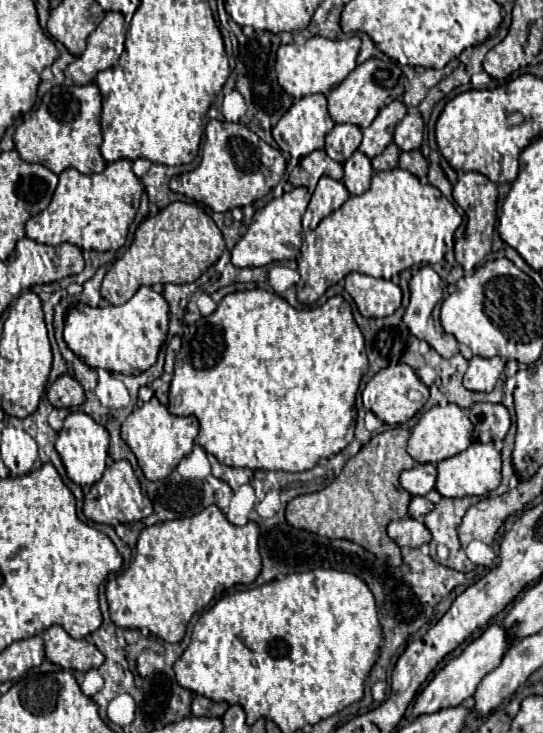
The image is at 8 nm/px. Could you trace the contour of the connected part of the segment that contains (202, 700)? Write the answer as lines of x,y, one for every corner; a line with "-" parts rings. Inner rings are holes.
193,697
193,715
195,717
221,717
227,711
227,703
213,703
207,697

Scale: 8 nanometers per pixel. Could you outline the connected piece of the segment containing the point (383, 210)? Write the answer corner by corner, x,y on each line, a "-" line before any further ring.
403,169
379,171
371,179
371,187
357,197
349,197
339,211
333,211
323,219
315,231
305,239
301,247
299,273
301,281
297,283
297,299
305,305
317,301
331,285
341,281
345,275
345,291
353,297
359,313
363,317
387,317
401,307
401,289
385,279
395,279
401,271
413,265
433,265
439,263
455,244
454,233
461,225
461,215
455,211
453,203
441,195
439,189
431,185
421,185
415,175

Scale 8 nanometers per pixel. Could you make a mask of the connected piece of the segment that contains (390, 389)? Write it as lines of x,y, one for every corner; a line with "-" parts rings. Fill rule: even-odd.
393,363
379,371
363,389
363,407
375,413
387,425
399,425
409,421
429,399
429,389
419,381
415,371
405,363

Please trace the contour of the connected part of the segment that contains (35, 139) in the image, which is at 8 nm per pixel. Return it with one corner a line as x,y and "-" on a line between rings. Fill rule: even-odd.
95,83
89,85
71,85
71,87
53,87
41,99
39,109
31,113
27,121
23,121
15,129
15,149
21,159
27,163
39,163
59,175
63,169
73,167
83,175
101,173
105,169
105,159
99,153
101,145
101,95

